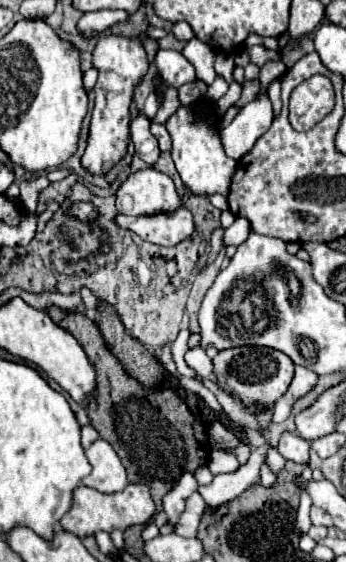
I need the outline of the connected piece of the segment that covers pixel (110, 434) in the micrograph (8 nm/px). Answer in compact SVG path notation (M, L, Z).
M50 307L48 315L56 325L74 335L94 365L98 389L88 405L90 425L114 447L128 473L128 481L150 487L156 509L160 511L162 497L172 491L180 475L184 471L194 473L200 465L206 465L210 443L204 427L194 427L192 413L172 389L144 389L138 381L126 377L118 359L106 349L96 323L86 315L66 315L58 307Z

